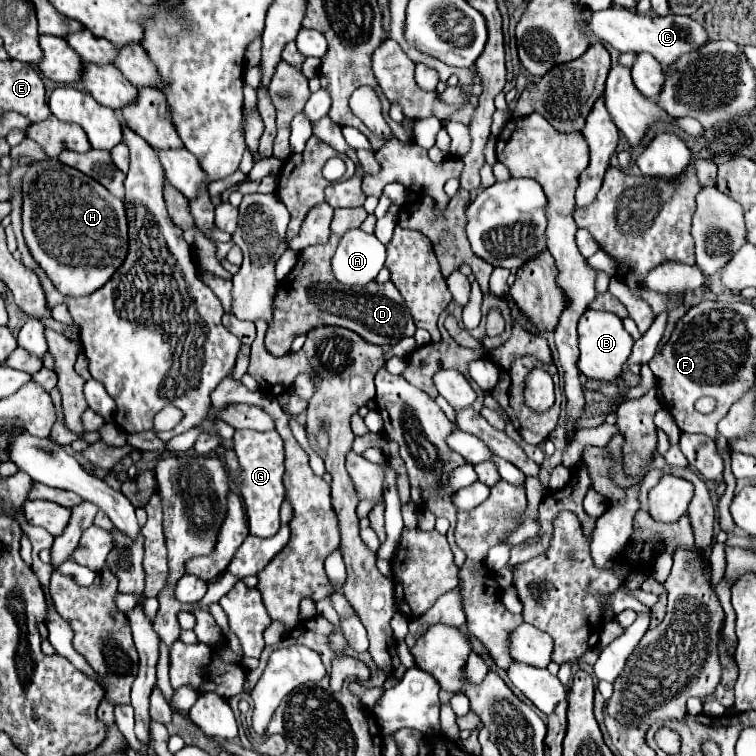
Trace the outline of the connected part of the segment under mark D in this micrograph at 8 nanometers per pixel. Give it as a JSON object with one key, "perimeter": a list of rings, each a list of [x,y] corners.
{"perimeter":[[[364,207],[336,209],[328,243],[306,247],[304,251],[298,253],[298,261],[294,269],[286,275],[286,279],[280,281],[278,293],[274,297],[274,317],[270,321],[270,327],[266,331],[266,341],[264,341],[266,349],[272,355],[286,355],[296,335],[304,335],[318,325],[346,327],[376,345],[384,345],[384,343],[396,345],[404,337],[414,337],[416,325],[400,293],[382,293],[382,285],[378,283],[366,285],[364,293],[354,293],[354,287],[340,287],[328,269],[330,259],[342,235],[350,229],[360,227],[366,215],[368,213],[364,211]]]}

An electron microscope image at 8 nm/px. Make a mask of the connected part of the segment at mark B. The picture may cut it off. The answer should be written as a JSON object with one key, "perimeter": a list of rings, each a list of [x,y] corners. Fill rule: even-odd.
{"perimeter":[[[588,309],[578,321],[578,337],[580,337],[580,351],[582,351],[582,355],[578,359],[580,373],[594,381],[614,383],[620,377],[624,363],[630,357],[630,351],[634,345],[632,337],[628,335],[628,331],[622,325],[622,319],[608,311]]]}

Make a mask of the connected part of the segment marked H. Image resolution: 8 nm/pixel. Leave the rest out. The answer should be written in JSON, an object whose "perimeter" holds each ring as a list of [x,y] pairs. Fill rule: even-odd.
{"perimeter":[[[58,159],[32,163],[28,173],[24,175],[22,193],[24,193],[22,221],[24,221],[26,245],[32,251],[32,257],[38,261],[38,265],[52,279],[56,289],[62,295],[84,297],[106,285],[106,281],[110,281],[110,277],[118,271],[118,265],[122,265],[128,253],[130,239],[128,239],[124,201],[116,199],[96,179],[80,173],[78,169],[62,165]]]}

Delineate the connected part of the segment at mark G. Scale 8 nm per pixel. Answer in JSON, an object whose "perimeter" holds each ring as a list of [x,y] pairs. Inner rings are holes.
{"perimeter":[[[238,429],[234,433],[234,453],[240,465],[240,495],[246,505],[248,527],[250,535],[256,537],[272,537],[280,529],[280,505],[284,501],[284,441],[278,437],[278,431],[252,431],[252,429]]]}

